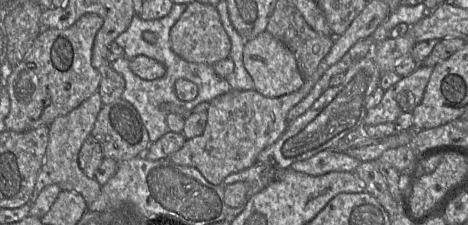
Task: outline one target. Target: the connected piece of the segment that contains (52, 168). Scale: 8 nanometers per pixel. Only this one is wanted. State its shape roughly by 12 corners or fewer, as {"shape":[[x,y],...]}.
{"shape":[[95,92],[49,125],[49,142],[29,204],[51,184],[87,205],[101,185],[78,155],[103,103]]}

